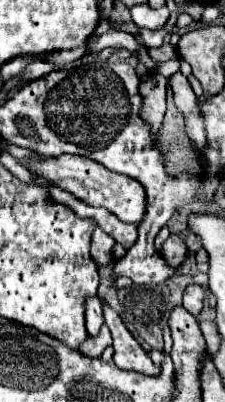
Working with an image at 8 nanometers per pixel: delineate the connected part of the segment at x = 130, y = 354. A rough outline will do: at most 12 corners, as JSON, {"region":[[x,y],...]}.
{"region":[[104,304],[114,338],[114,364],[122,370],[158,374],[120,316]]}

